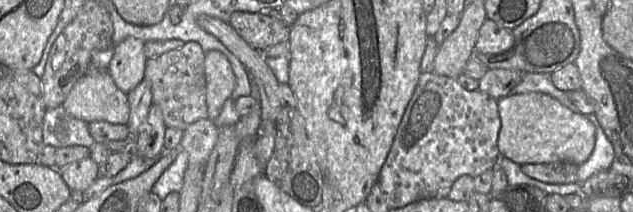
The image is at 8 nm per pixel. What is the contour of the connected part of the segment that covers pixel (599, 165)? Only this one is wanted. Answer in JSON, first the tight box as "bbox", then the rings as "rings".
{"bbox":[577,114,614,184],"rings":[[[595,114],[586,117],[595,126],[596,138],[595,147],[590,158],[577,167],[577,183],[580,184],[583,184],[598,172],[609,169],[614,160],[613,145],[604,133]]]}

